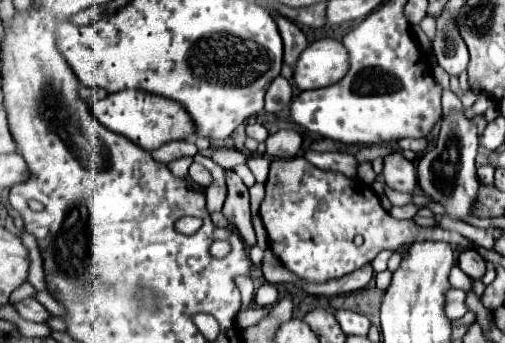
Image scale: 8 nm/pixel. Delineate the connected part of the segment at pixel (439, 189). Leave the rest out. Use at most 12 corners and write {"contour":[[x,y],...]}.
{"contour":[[445,113],[419,159],[421,189],[451,219],[479,191],[475,121]]}

